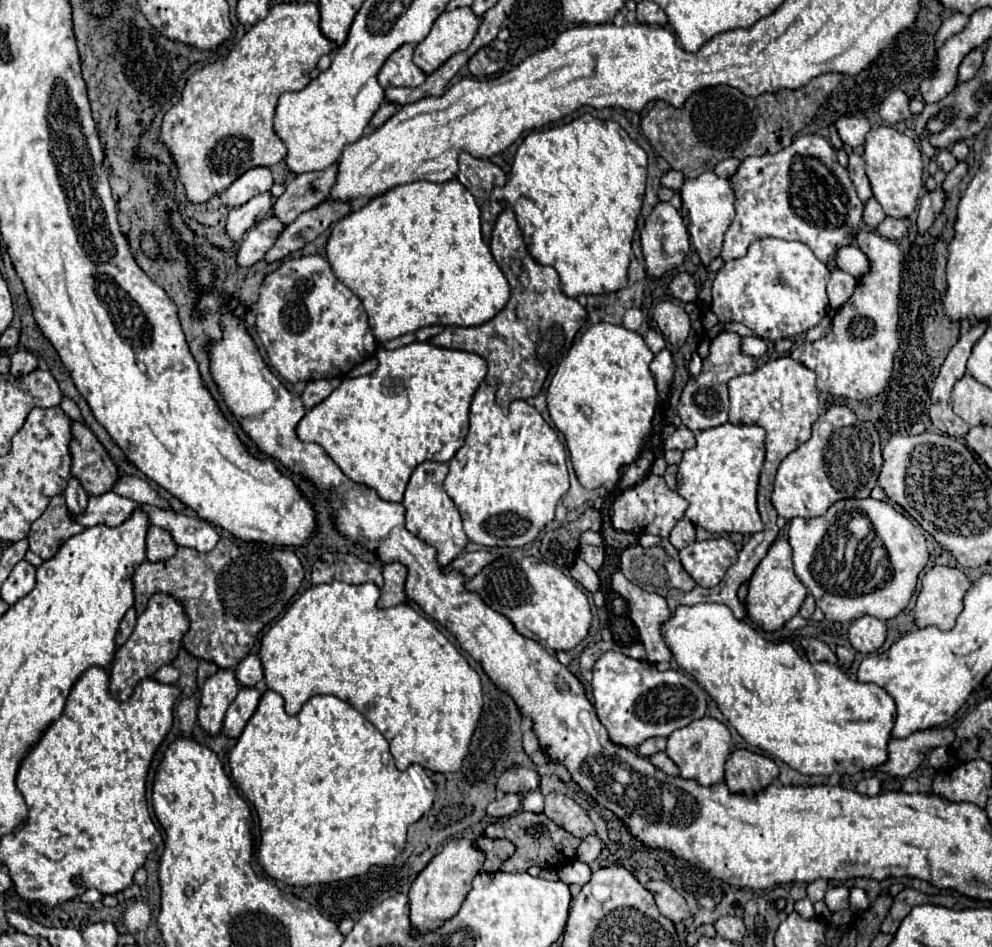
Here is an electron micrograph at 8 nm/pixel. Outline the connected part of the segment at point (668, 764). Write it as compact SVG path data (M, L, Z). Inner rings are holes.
M658 751L658 753L650 755L648 759L650 759L650 763L654 763L658 769L662 769L662 771L668 773L668 775L678 775L678 773L680 773L678 765L676 765L664 751Z

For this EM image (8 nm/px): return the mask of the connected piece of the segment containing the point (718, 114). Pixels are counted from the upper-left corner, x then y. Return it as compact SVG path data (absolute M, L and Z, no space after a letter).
M824 73L800 89L782 89L758 97L746 97L740 89L730 85L706 87L692 93L682 107L656 101L642 119L642 131L674 171L682 171L686 179L692 179L704 171L712 171L728 157L746 159L750 155L778 153L786 149L794 135L814 119L822 99L826 99L840 83L840 77L840 73Z

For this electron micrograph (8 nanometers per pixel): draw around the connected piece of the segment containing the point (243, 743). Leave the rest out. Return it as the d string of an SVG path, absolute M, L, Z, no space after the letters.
M266 691L262 695L254 715L246 723L242 735L238 737L238 743L234 745L234 749L230 752L230 769L234 783L239 789L242 789L244 797L254 805L254 809L258 813L261 833L258 861L260 861L261 867L264 867L264 871L272 879L284 881L286 885L300 885L300 887L326 885L326 883L358 877L358 875L364 875L372 865L390 865L396 859L396 855L404 849L408 825L420 821L420 817L426 811L430 811L430 807L434 803L434 797L436 797L436 787L430 781L430 777L426 775L426 771L420 765L412 765L406 771L398 771L396 765L394 765L394 757L390 755L388 741L384 739L384 735L360 711L356 711L350 703L346 703L346 701L342 701L334 695L316 695L302 707L302 711L298 715L290 717L284 711L282 695L276 693L276 691Z

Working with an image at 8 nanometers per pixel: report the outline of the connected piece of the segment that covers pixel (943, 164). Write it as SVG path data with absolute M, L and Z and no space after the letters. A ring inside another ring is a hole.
M942 149L942 151L938 151L938 155L936 155L936 163L938 163L938 167L942 169L942 171L952 171L954 167L956 167L956 159L954 159L954 155L948 151L948 149Z

